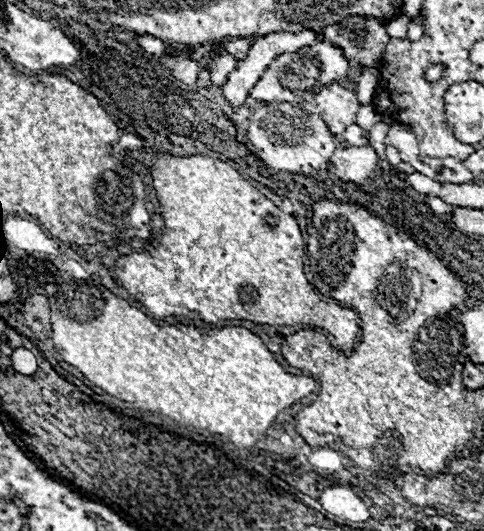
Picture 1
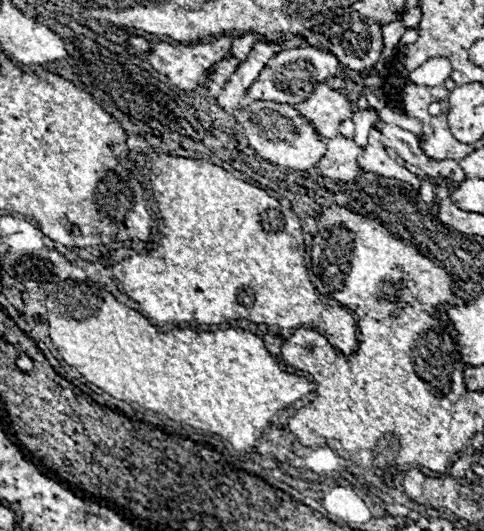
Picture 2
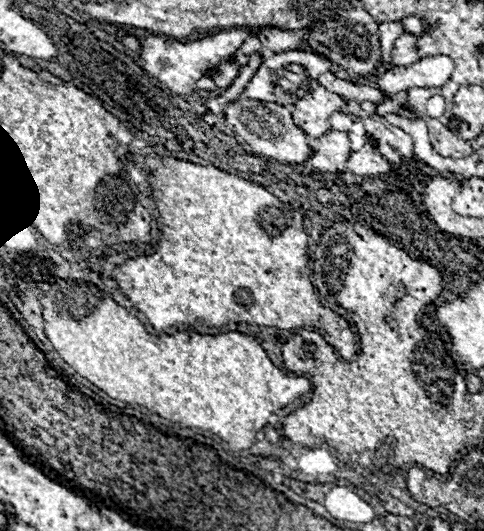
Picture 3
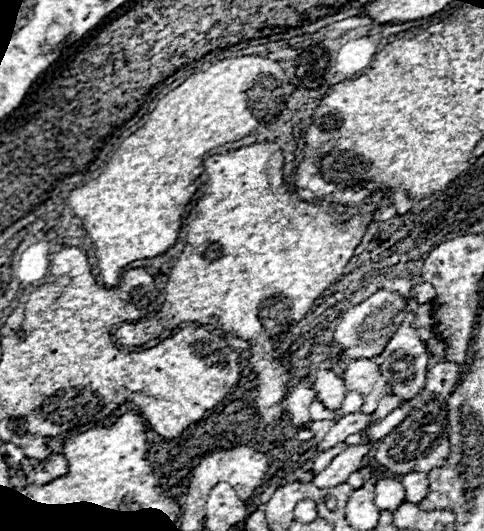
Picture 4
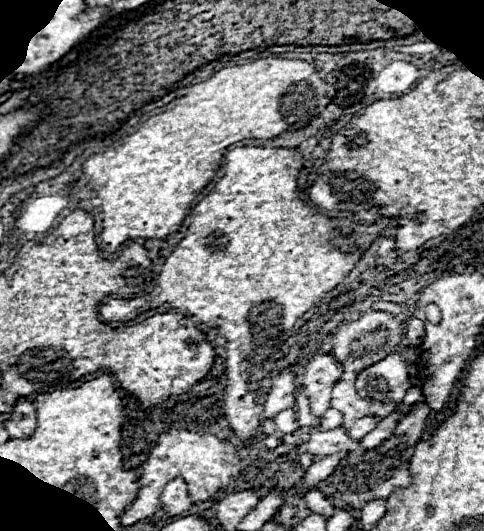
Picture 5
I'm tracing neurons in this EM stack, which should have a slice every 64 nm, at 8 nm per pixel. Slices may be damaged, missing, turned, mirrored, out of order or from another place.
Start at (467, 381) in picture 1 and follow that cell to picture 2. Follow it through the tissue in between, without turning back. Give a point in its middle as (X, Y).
(477, 378)

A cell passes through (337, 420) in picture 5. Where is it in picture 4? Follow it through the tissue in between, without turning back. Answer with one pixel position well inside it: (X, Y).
(352, 403)

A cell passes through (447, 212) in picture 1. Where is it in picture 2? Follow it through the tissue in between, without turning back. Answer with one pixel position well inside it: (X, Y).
(428, 193)

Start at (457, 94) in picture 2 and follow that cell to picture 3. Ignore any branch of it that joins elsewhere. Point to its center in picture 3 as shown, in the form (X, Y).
(472, 106)

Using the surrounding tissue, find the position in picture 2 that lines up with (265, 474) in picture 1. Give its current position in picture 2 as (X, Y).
(265, 474)

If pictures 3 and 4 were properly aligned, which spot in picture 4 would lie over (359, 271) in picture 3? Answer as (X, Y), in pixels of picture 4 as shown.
(197, 374)

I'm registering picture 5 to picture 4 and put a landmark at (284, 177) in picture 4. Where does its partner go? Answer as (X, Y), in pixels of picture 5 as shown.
(301, 187)

